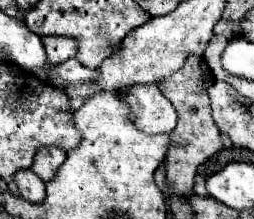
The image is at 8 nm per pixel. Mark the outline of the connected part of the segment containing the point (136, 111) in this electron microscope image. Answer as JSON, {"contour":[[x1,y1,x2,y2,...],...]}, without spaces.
{"contour":[[137,84,119,92,119,96,131,106,137,128,147,134,171,132,177,124,173,104,153,84]]}

